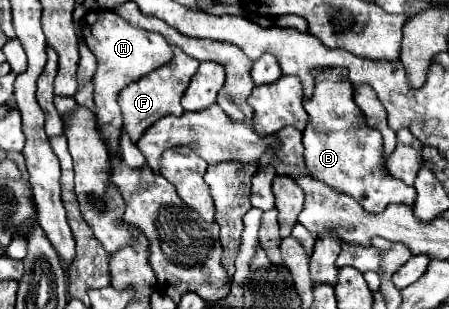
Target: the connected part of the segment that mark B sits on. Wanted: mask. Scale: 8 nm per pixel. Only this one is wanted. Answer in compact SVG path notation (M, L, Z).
M344 71L316 73L316 89L310 101L304 101L308 123L304 129L304 159L312 177L348 191L366 211L384 211L390 201L414 201L416 191L398 179L390 179L388 171L380 171L380 133L360 123L360 109L352 99L354 91Z

